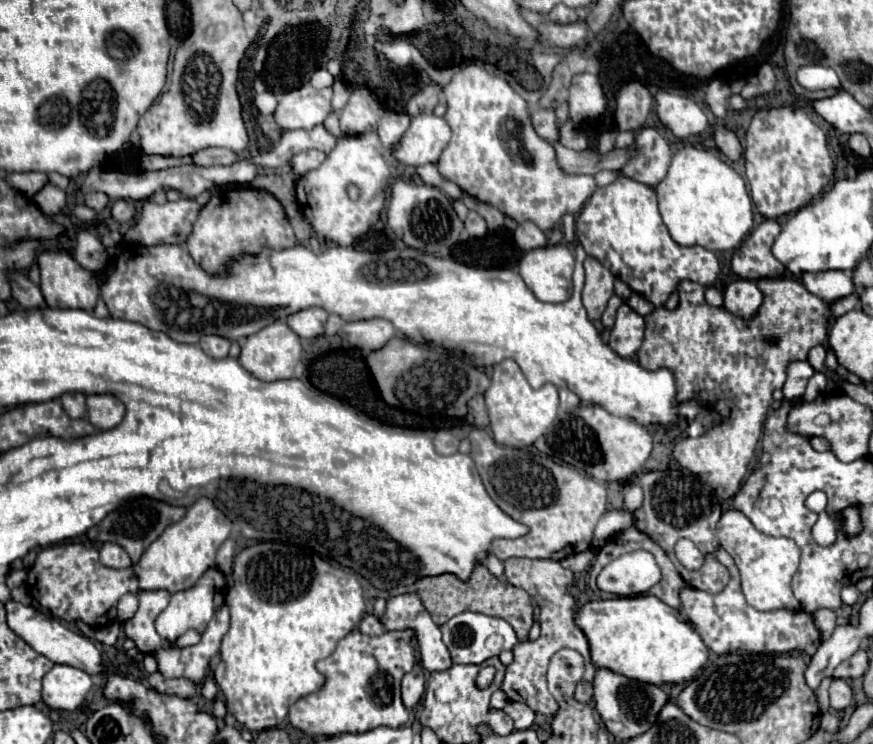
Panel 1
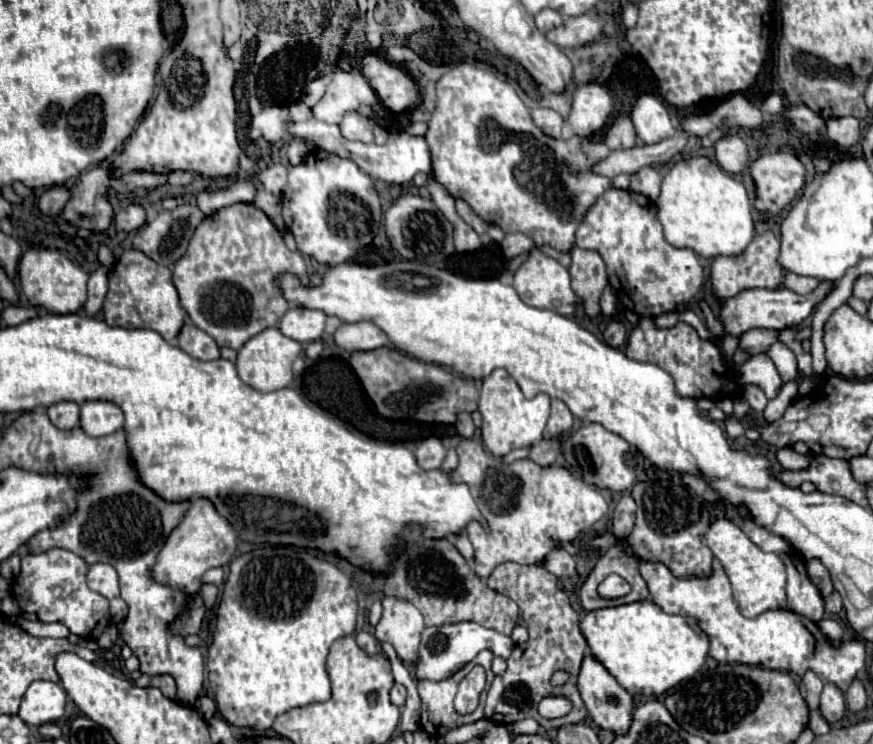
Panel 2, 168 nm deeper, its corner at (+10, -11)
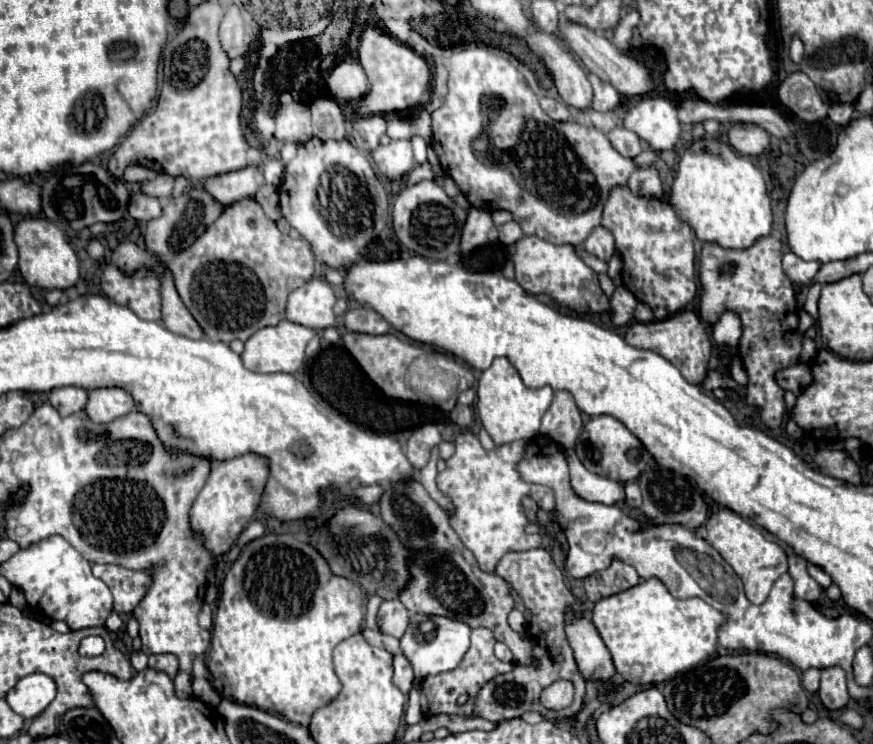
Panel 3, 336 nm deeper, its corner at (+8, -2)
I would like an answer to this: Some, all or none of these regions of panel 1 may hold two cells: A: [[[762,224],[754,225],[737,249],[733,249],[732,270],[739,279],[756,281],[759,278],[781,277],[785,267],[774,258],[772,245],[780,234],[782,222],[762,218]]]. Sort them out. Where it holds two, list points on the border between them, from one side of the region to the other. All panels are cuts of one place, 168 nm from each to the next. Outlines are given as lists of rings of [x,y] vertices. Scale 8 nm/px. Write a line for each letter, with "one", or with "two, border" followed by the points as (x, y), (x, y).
A: one

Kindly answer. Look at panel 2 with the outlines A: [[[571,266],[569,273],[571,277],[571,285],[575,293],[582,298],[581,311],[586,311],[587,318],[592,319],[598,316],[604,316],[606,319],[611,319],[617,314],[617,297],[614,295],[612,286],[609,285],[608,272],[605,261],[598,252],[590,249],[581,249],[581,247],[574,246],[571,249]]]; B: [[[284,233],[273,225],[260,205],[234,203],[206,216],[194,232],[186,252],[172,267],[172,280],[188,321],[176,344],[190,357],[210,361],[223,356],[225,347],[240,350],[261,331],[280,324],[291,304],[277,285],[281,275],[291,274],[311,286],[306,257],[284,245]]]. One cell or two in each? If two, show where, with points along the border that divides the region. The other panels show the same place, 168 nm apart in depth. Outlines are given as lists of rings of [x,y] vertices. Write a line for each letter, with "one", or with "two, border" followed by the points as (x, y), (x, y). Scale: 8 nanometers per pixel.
A: two, border (608, 285), (602, 290), (598, 302), (602, 315)
B: two, border (188, 321), (191, 321), (203, 330), (223, 349)

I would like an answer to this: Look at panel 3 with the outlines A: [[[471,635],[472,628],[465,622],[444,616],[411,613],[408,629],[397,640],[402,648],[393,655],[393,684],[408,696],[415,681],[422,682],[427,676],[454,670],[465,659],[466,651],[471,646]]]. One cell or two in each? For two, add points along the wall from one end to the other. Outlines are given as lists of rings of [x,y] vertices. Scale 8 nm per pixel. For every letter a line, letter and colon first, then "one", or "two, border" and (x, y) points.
A: two, border (399, 651), (409, 662), (415, 680)

